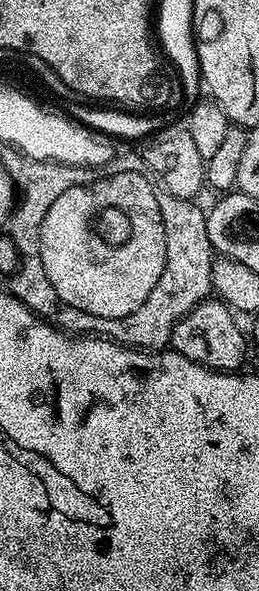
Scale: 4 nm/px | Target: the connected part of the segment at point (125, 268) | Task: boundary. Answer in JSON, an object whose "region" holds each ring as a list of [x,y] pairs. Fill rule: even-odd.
{"region":[[[123,154],[107,166],[86,172],[86,180],[70,184],[50,202],[42,236],[36,236],[36,258],[40,260],[44,278],[52,278],[58,292],[80,312],[104,316],[106,322],[136,324],[139,314],[146,308],[146,296],[154,294],[168,270],[168,226],[158,214],[162,192],[158,192],[158,184],[149,177],[143,157],[131,158]],[[104,206],[114,206],[124,212],[124,216],[116,214],[112,218],[118,224],[124,224],[130,212],[134,228],[130,246],[120,246],[122,250],[102,246],[90,232],[102,226]],[[98,246],[102,246],[100,254],[108,260],[94,260]],[[68,274],[72,274],[72,278],[68,278]]]}

